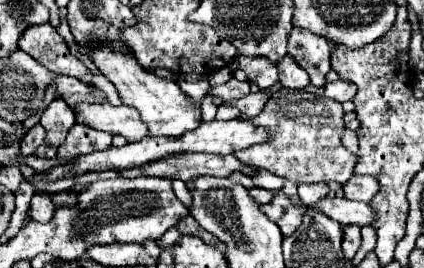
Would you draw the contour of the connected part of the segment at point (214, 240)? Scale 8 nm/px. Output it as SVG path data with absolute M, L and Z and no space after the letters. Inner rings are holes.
M193 216L181 218L181 220L177 222L177 230L179 230L181 234L193 234L193 236L201 238L205 244L209 244L217 248L217 250L225 252L225 244L219 242L218 238L213 236L213 234L209 234L207 230L203 230L203 228L199 226L199 222L197 222Z

